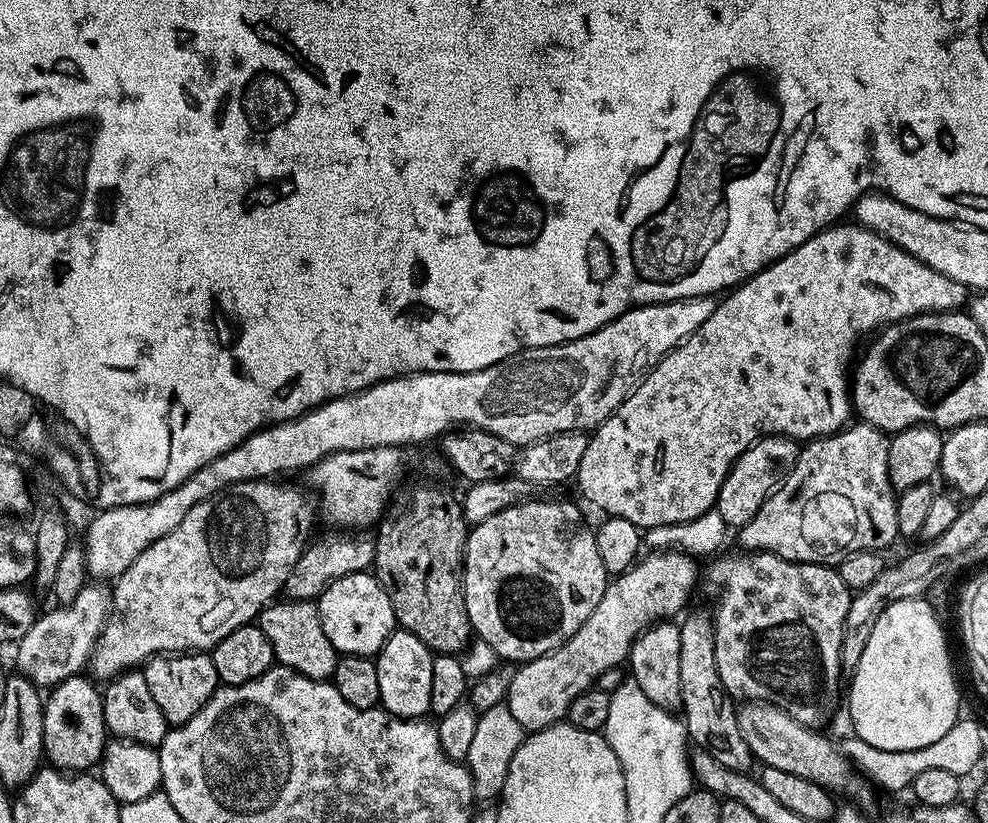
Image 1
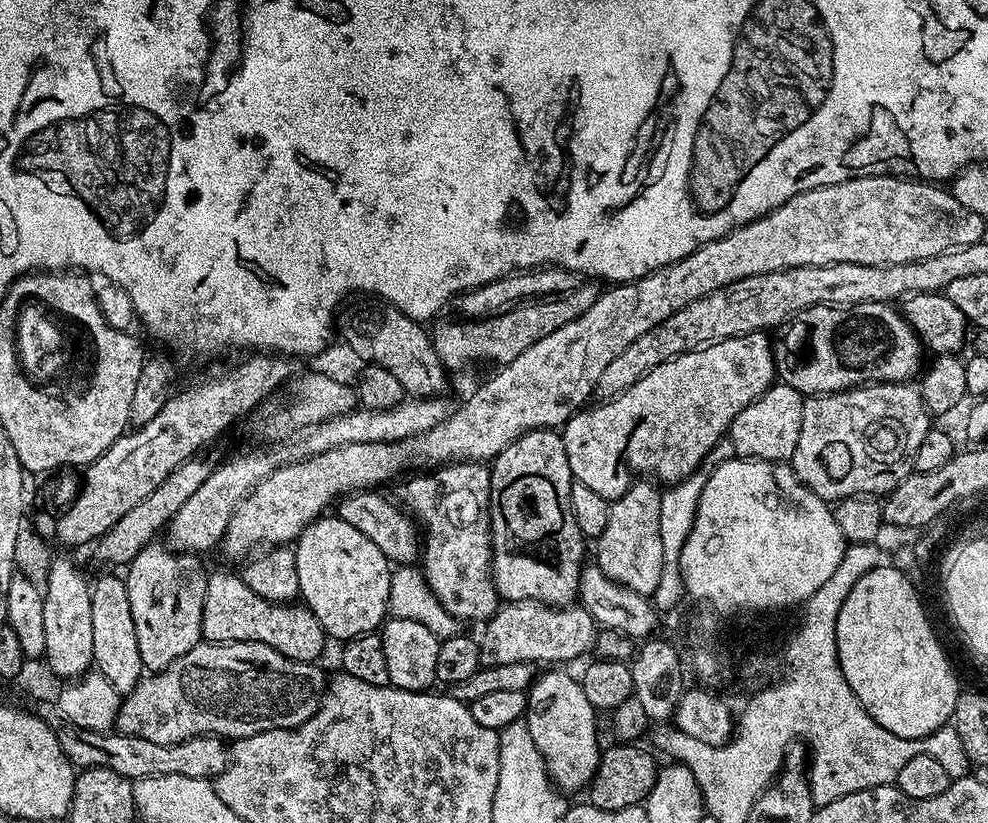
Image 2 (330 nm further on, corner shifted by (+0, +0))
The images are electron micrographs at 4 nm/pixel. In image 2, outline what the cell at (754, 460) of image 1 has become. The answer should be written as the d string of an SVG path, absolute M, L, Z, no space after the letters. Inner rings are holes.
M773 382L764 393L746 410L734 418L728 428L727 439L732 441L736 456L745 460L791 461L798 446L798 433L802 431L802 410L805 395L794 390L794 386L783 382Z

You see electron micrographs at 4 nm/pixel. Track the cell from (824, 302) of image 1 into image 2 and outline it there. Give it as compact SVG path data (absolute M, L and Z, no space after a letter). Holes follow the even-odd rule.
M764 330L747 332L741 336L731 336L722 342L705 344L704 347L697 348L694 352L684 352L681 356L676 356L672 360L667 360L658 366L654 366L654 370L650 370L642 378L638 378L638 382L634 382L634 386L627 388L622 395L614 396L611 400L597 403L595 405L597 408L588 406L579 412L575 412L562 426L562 435L564 437L564 445L566 446L566 458L570 458L570 470L572 471L575 483L582 486L590 486L590 490L596 491L597 494L602 494L602 498L606 498L611 502L617 500L622 494L626 494L626 490L633 484L634 478L672 476L671 479L673 481L678 481L685 480L690 474L696 472L703 465L708 451L719 440L727 437L728 428L734 422L736 415L742 410L746 410L746 406L750 406L750 402L758 399L777 379L776 358L772 355L773 341L771 339L768 340L768 336L769 333Z

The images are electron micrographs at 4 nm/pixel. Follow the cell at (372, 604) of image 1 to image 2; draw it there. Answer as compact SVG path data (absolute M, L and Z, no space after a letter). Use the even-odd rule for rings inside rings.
M325 514L300 533L294 551L298 566L299 599L312 611L314 618L318 618L325 637L332 639L333 636L339 642L347 642L355 636L376 632L385 623L389 615L388 599L392 578L390 562L382 550L378 550L378 546L366 538L366 534L354 530L354 526L342 522L335 514Z

